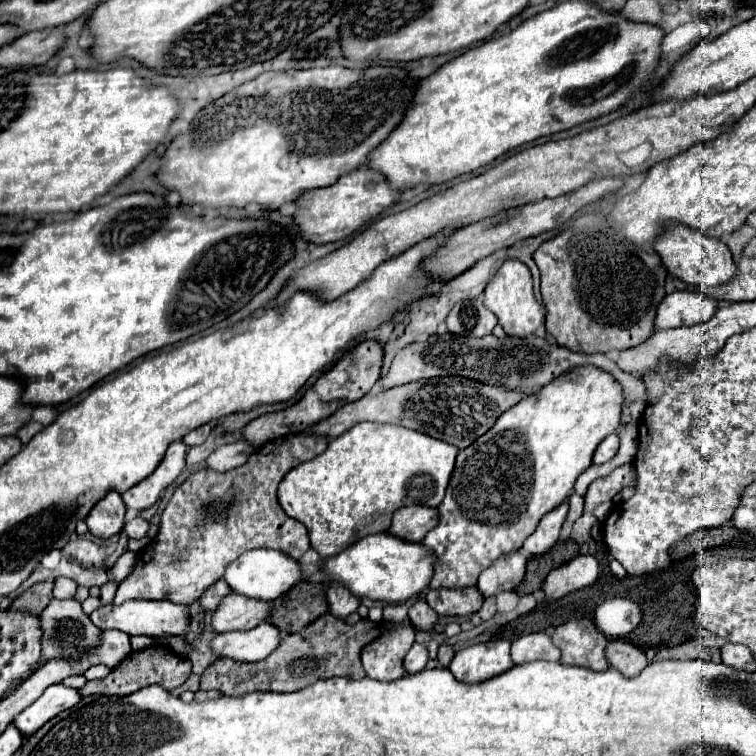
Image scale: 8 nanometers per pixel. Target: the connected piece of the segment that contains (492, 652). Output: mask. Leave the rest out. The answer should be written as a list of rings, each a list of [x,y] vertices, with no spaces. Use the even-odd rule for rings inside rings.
[[[494,640],[486,644],[472,644],[456,652],[448,670],[458,682],[484,682],[502,672],[508,672],[514,666],[510,658],[510,642]]]

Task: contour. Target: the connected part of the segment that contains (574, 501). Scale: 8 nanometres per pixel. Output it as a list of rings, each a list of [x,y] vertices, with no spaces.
[[[572,494],[572,496],[568,498],[568,504],[570,504],[568,520],[574,522],[574,520],[578,520],[578,518],[582,516],[582,512],[584,512],[584,496],[580,496],[580,494]]]

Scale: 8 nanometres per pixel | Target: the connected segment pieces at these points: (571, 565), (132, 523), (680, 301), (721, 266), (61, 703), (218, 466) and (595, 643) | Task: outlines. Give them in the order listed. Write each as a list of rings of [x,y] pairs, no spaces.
[[[576,556],[568,564],[552,570],[544,580],[548,600],[558,600],[574,590],[592,586],[598,580],[600,564],[594,556]]]
[[[136,516],[136,518],[132,518],[132,520],[128,520],[128,522],[124,524],[124,532],[126,532],[130,538],[144,538],[146,532],[148,532],[148,522],[146,522],[144,518]]]
[[[672,292],[668,294],[656,312],[654,326],[694,326],[710,320],[716,310],[716,300],[700,292]]]
[[[674,226],[674,230],[666,230],[666,234],[658,238],[658,242],[654,242],[654,250],[660,254],[666,270],[672,276],[692,286],[718,288],[738,276],[738,268],[732,260],[732,252],[722,240],[706,238],[704,234],[698,234],[696,230],[686,230],[686,226]]]
[[[54,684],[34,704],[30,704],[28,708],[24,708],[14,718],[12,724],[24,736],[32,736],[38,728],[42,728],[58,712],[68,710],[68,708],[72,708],[78,702],[80,702],[80,694],[74,688],[66,688],[62,684]]]
[[[244,440],[234,442],[234,444],[224,444],[224,446],[218,446],[218,450],[214,450],[214,454],[210,454],[210,458],[204,460],[204,468],[226,472],[230,468],[244,464],[252,452],[254,452],[254,446],[250,446]]]
[[[580,618],[556,626],[552,642],[562,650],[562,664],[574,664],[594,672],[608,670],[608,660],[604,656],[608,640],[602,632],[598,632],[592,620]]]

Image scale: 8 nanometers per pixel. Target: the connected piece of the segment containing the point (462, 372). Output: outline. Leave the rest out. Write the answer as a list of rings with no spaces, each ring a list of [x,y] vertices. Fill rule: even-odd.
[[[444,334],[444,336],[430,336],[426,342],[416,342],[406,346],[404,350],[400,350],[396,354],[396,358],[390,364],[388,374],[380,380],[380,390],[390,390],[396,386],[404,386],[408,382],[416,382],[416,380],[428,380],[428,378],[436,378],[436,376],[450,376],[450,374],[458,374],[458,376],[466,376],[466,378],[478,378],[484,382],[494,382],[498,386],[518,386],[520,390],[540,390],[546,384],[550,384],[554,378],[562,376],[566,370],[572,370],[574,366],[596,366],[600,370],[610,372],[618,382],[622,382],[622,390],[624,390],[624,404],[632,404],[632,402],[642,402],[648,404],[648,388],[640,378],[634,378],[622,370],[618,370],[618,366],[614,366],[614,362],[606,356],[606,354],[578,354],[578,352],[570,352],[568,348],[562,348],[554,342],[554,338],[494,338],[492,334],[488,334],[486,338],[466,338],[466,336],[456,336],[456,334]]]

